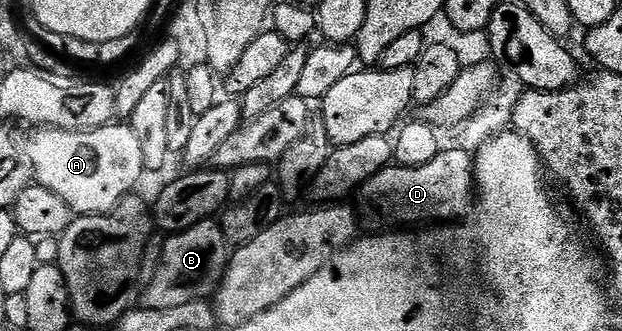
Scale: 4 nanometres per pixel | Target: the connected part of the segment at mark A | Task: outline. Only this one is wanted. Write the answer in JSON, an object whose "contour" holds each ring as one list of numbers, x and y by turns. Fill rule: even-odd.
{"contour":[[111,121,105,127,94,127,85,133,80,131,65,131,59,127,39,126,38,131,30,139,29,170,33,182,39,183,44,189,52,189,60,201,70,206,71,212,78,215,105,215,117,207,120,200,127,198,130,191,138,183,144,164,140,153,140,141,136,141,136,133,128,125,122,127,118,121]]}

